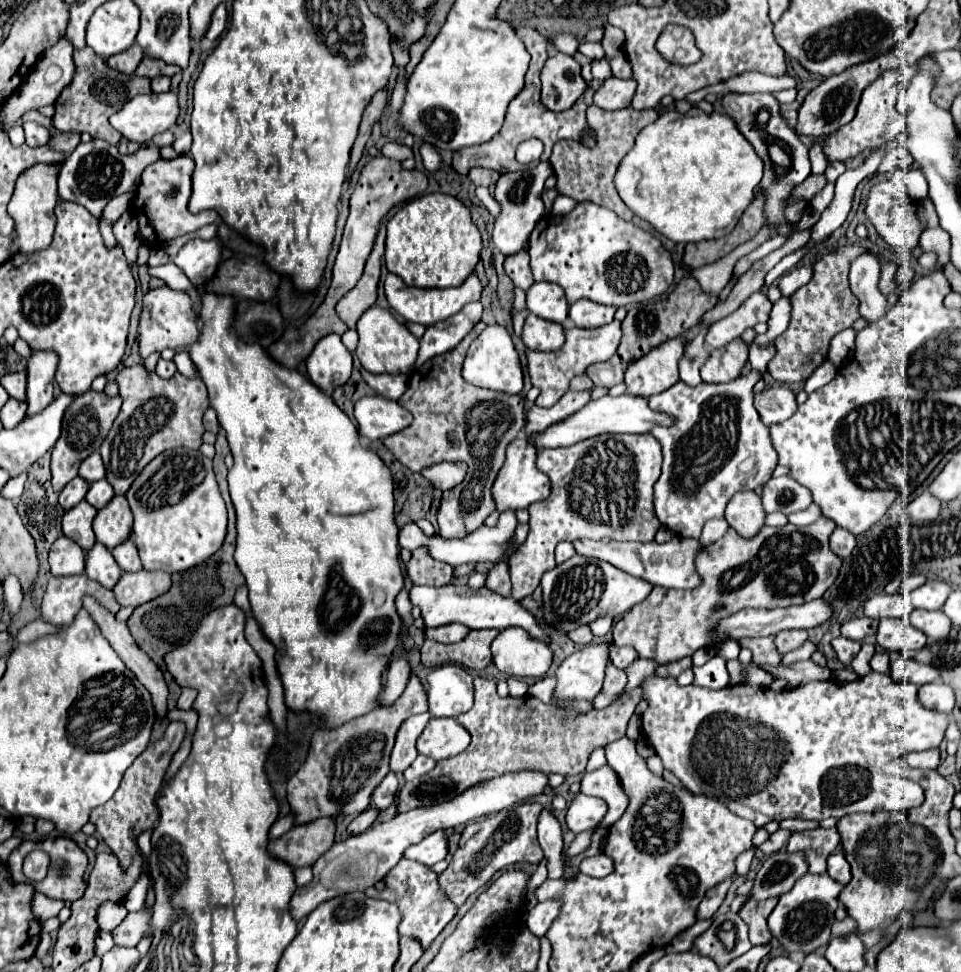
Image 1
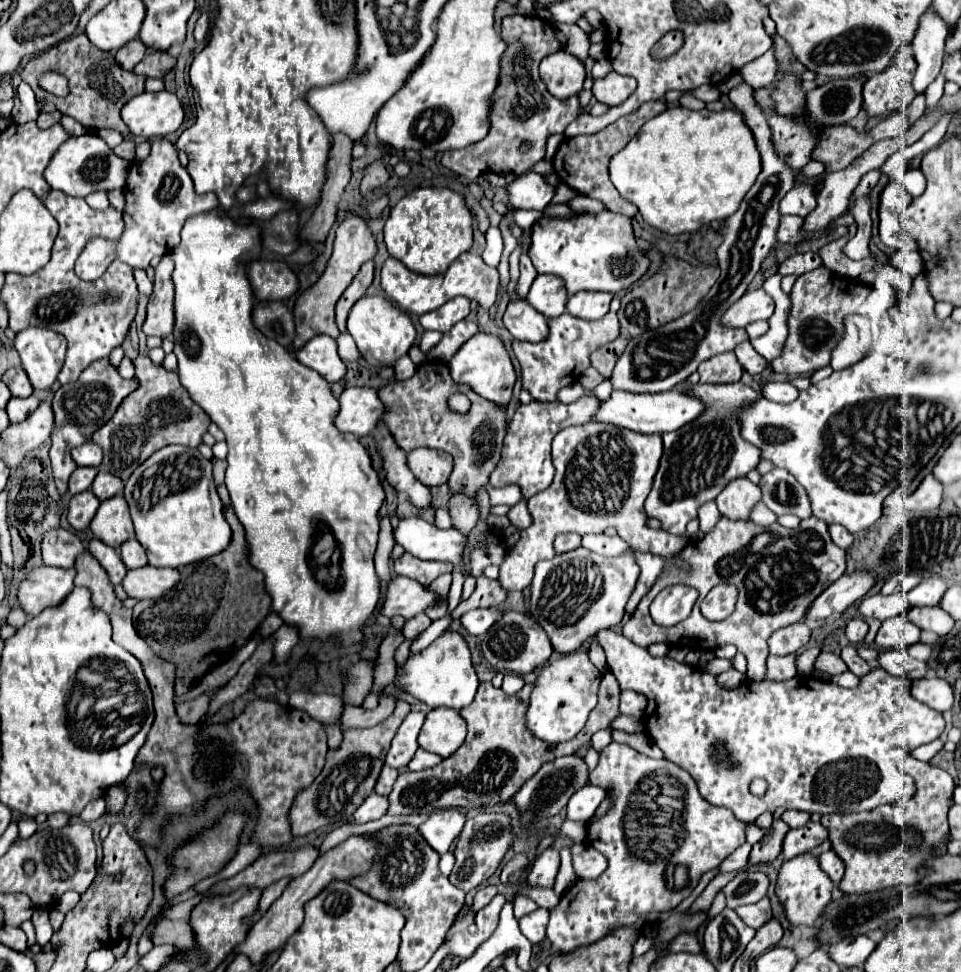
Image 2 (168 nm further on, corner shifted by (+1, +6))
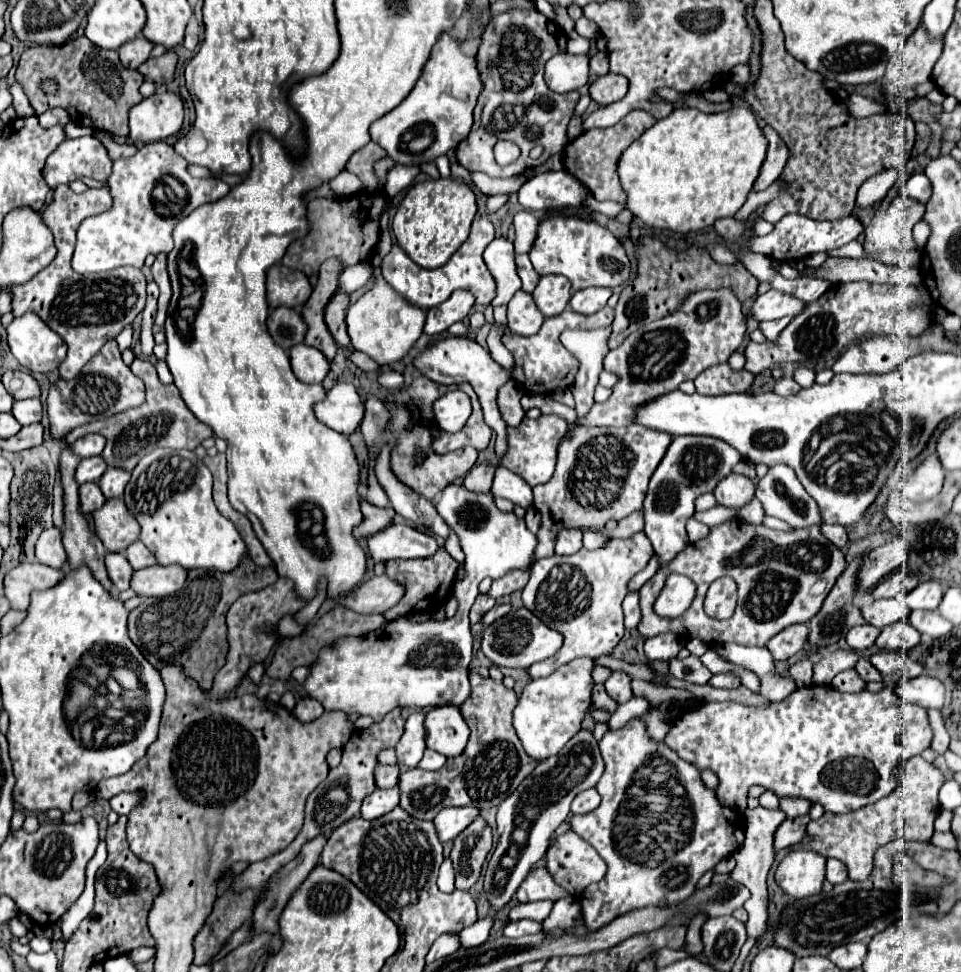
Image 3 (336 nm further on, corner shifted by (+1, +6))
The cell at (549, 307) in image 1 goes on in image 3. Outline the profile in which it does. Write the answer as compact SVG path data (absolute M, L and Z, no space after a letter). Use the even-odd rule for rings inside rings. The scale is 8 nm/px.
M544 275L540 277L540 283L532 295L542 315L554 317L566 309L572 297L572 287L570 281L566 281L566 277L562 275Z

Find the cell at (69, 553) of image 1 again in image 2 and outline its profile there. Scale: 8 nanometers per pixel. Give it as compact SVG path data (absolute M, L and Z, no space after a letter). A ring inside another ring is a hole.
M52 529L42 541L42 557L52 567L74 567L76 559L86 551L80 537L66 529Z

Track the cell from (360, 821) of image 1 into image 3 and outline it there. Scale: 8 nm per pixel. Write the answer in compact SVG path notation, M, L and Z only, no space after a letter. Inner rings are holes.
M390 787L390 789L376 789L370 793L360 809L360 815L364 819L378 819L386 813L390 813L396 805L400 803L400 787Z

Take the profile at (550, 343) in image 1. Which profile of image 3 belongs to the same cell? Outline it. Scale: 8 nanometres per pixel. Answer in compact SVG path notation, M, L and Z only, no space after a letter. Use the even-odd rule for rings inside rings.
M516 291L508 303L508 329L516 335L534 335L544 321L534 299L526 291Z

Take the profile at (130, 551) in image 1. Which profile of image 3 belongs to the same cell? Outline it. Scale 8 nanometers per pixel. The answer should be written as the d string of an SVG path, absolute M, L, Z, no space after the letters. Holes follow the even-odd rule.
M134 541L124 553L126 553L126 559L130 561L132 569L136 569L136 571L156 565L156 557L146 549L146 545L142 541Z

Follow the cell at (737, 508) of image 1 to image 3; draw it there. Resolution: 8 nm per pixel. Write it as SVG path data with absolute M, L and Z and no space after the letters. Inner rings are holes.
M730 473L716 485L714 497L720 505L740 509L746 501L754 497L754 485L746 475Z

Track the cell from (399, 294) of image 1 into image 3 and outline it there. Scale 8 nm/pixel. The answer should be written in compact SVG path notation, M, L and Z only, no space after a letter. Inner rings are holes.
M488 217L474 219L470 237L458 247L458 251L450 257L450 261L446 265L436 267L436 269L424 269L424 267L416 265L398 245L392 245L392 251L380 263L382 277L394 287L396 293L400 293L408 303L418 305L420 309L432 309L432 307L440 305L456 289L470 291L476 297L476 303L482 305L482 307L486 307L496 297L496 281L490 275L486 263L482 261L482 253L484 253L486 245L494 237L496 237L496 229L494 229L494 225L492 225L492 221Z

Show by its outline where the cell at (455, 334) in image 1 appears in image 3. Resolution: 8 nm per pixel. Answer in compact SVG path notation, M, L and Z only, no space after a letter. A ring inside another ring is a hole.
M462 289L454 291L446 299L446 303L436 305L434 309L428 311L424 333L426 335L444 333L450 325L462 321L472 311L472 305L474 305L474 295L470 291L462 291Z

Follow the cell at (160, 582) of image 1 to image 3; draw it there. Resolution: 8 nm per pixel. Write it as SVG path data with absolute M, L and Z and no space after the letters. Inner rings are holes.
M154 565L142 571L134 571L132 589L142 597L166 597L182 589L188 571L182 565Z

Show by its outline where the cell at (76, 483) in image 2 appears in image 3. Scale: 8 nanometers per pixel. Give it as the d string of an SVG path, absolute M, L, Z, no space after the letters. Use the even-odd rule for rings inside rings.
M100 455L82 459L76 469L76 481L80 485L88 483L88 481L98 481L104 475L104 471L106 471L106 461Z

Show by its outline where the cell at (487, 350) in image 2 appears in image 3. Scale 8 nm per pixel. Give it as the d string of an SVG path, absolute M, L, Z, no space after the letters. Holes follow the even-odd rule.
M454 335L430 343L424 351L420 351L414 357L412 363L424 377L428 377L428 379L432 379L436 383L442 383L442 385L470 383L472 385L472 389L476 391L478 401L482 405L486 423L496 431L496 447L494 447L494 451L496 451L496 459L500 461L508 451L508 441L506 441L506 423L504 423L504 419L502 419L502 415L498 411L498 405L496 405L496 393L510 379L508 373L474 339L470 339L470 337L454 337Z

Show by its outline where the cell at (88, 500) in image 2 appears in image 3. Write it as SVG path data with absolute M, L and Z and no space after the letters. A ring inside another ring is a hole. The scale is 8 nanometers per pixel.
M84 483L80 485L80 505L84 513L94 513L104 505L106 497L102 495L100 487L96 483Z

